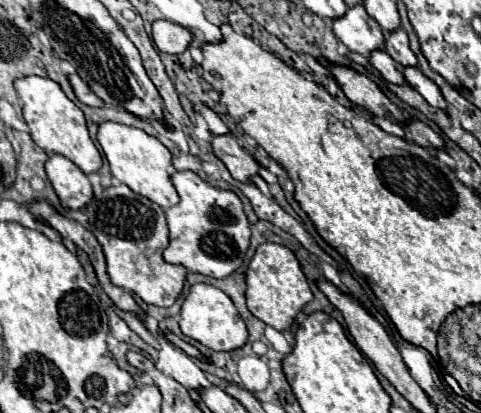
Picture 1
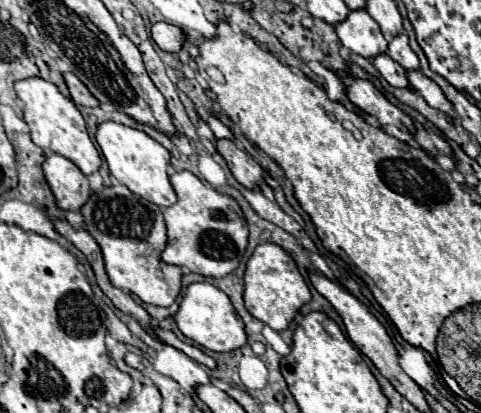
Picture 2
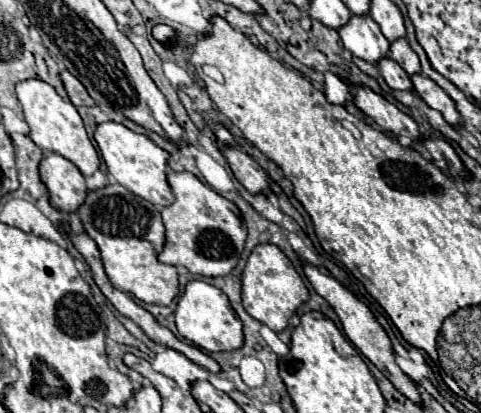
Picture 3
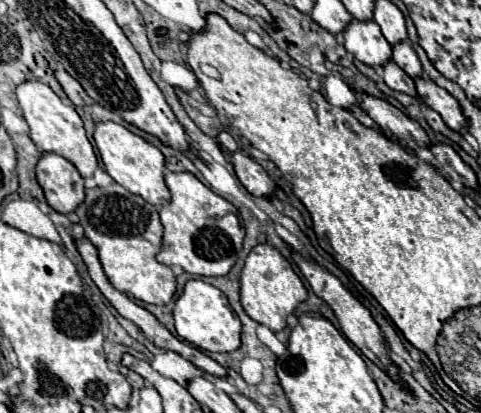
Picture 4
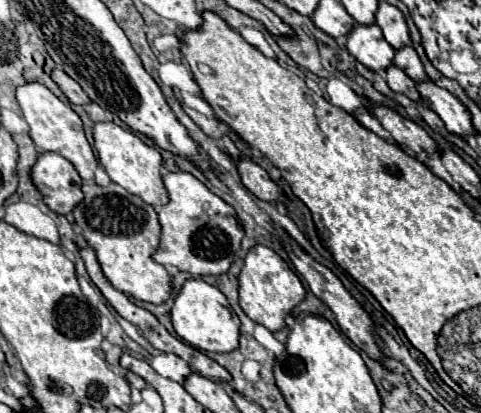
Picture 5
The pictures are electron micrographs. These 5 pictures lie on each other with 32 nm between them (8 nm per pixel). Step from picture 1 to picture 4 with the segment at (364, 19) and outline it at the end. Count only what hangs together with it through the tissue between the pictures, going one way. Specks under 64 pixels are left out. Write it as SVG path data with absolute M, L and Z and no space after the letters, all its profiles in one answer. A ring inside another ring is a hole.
M352 20L344 30L344 48L368 66L382 66L392 56L392 46L384 40L374 20Z

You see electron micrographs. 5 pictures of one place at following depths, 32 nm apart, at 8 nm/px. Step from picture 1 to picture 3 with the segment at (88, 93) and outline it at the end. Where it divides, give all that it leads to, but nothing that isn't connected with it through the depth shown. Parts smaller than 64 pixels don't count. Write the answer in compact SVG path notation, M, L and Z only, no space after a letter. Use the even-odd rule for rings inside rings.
M62 70L60 78L62 78L74 106L96 106L96 102L92 100L88 90L82 86L82 82L76 76L72 76L68 70Z

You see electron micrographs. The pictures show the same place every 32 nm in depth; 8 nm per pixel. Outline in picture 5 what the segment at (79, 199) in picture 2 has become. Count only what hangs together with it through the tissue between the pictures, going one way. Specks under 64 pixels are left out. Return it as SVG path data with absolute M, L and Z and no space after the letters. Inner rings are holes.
M40 154L32 168L32 180L42 192L48 208L58 214L70 214L84 198L80 174L60 154Z

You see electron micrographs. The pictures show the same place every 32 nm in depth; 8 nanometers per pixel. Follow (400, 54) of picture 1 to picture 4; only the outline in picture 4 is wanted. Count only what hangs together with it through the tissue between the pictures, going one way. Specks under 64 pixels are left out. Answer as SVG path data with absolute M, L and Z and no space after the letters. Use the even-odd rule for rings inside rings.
M402 40L392 46L392 60L408 74L408 76L422 76L422 66L418 60L418 54L412 50L412 46Z

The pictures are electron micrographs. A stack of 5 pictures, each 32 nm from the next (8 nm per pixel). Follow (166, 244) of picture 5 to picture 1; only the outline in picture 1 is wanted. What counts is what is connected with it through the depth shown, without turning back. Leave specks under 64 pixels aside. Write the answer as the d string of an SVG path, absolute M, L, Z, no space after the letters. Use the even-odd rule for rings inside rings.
M188 170L172 172L172 182L180 194L180 202L166 210L170 244L164 252L164 260L212 278L230 276L240 268L250 246L250 222L244 214L242 200L232 190L216 188Z

